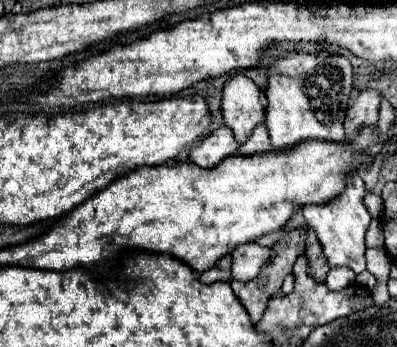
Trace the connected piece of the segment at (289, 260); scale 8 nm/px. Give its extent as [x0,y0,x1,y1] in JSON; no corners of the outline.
[232,226,308,324]

